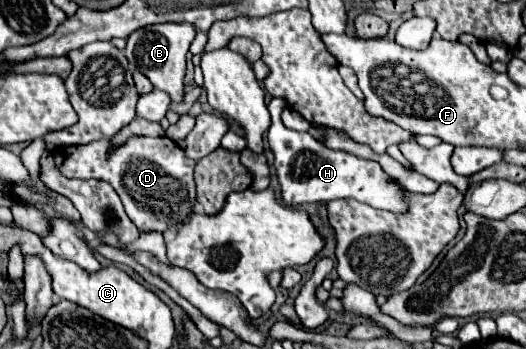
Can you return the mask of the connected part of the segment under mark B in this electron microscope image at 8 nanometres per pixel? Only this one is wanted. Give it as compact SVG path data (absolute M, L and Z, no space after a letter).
M153 24L147 28L135 30L127 38L125 56L133 68L143 72L151 80L151 84L157 90L167 92L171 96L171 102L179 104L183 102L183 94L185 94L185 84L183 84L185 58L193 38L195 38L195 28L189 24Z

